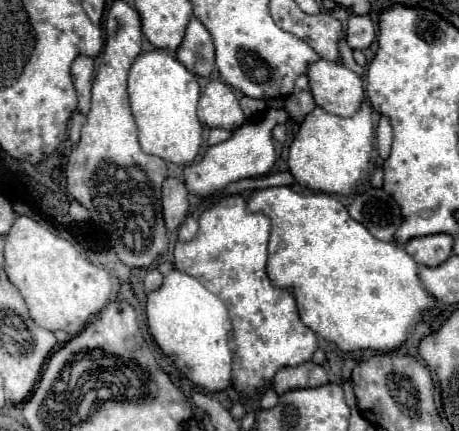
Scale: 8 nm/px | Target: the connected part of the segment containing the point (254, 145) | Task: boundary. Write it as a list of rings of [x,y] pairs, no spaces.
[[[269,108],[269,110],[265,110],[265,114],[257,122],[247,120],[243,126],[239,126],[237,130],[231,132],[229,140],[211,146],[205,152],[201,162],[197,162],[193,166],[185,166],[185,184],[187,184],[189,192],[197,194],[197,196],[209,196],[215,190],[223,190],[231,182],[237,182],[243,178],[267,176],[277,160],[271,132],[277,124],[287,122],[287,120],[289,120],[289,116],[285,110]]]

